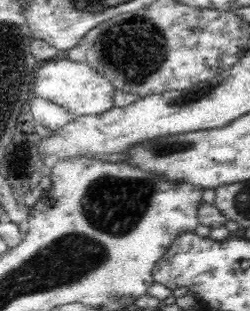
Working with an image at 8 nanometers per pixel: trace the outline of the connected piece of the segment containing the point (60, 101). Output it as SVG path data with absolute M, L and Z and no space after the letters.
M51 59L44 61L36 71L33 83L33 95L53 102L76 116L97 115L113 107L113 84L89 67L86 63L77 63L69 59Z

